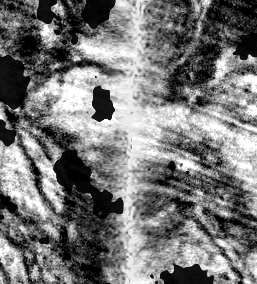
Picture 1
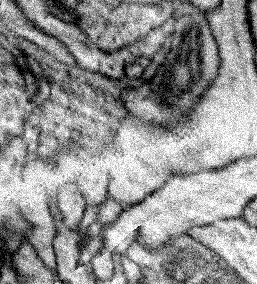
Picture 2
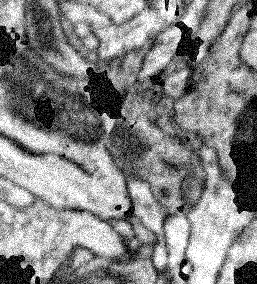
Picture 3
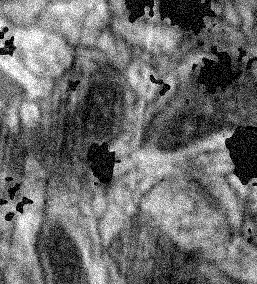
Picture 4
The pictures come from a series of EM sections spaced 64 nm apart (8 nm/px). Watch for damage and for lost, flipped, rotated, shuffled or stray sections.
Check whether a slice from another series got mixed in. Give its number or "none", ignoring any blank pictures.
1

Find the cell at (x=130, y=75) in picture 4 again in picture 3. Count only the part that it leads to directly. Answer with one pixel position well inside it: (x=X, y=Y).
(x=115, y=40)

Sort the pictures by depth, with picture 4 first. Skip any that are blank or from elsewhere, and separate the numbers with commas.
4, 3, 2

